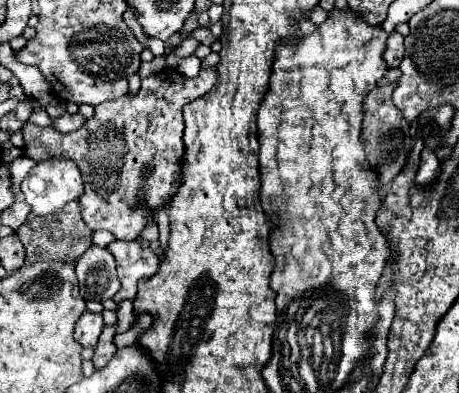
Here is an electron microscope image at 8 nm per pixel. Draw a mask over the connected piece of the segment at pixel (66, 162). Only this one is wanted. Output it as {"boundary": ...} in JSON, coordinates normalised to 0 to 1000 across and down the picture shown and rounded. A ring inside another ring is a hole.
{"boundary":[[[105,405],[78,415],[48,461],[48,491],[74,547],[113,547],[153,506],[170,506],[183,486],[179,445],[153,405]]]}

